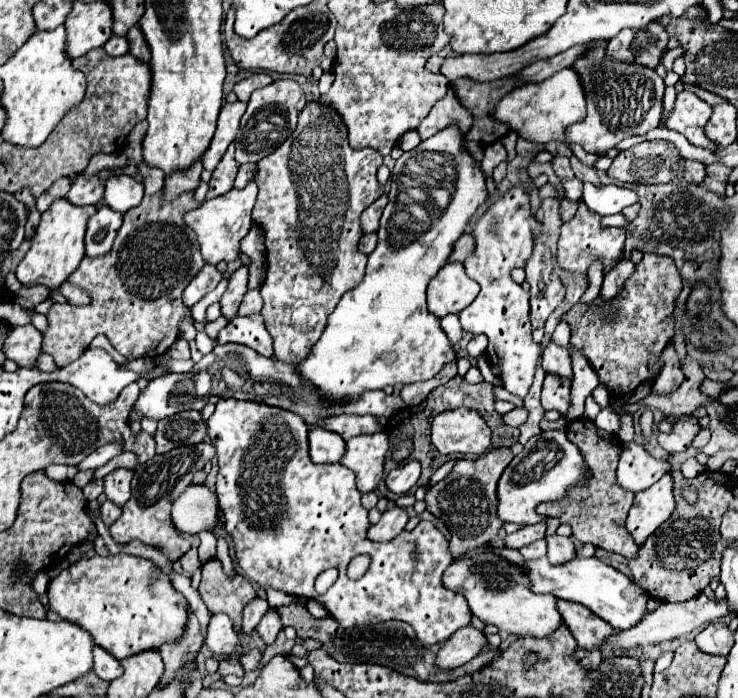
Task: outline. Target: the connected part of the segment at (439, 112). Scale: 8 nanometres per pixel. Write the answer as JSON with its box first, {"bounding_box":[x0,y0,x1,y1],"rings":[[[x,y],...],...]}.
{"bounding_box":[417,89,471,141],"rings":[[[449,89],[445,99],[441,99],[431,113],[427,115],[427,119],[423,119],[423,123],[417,127],[417,133],[421,135],[421,141],[429,139],[431,135],[439,133],[441,129],[445,129],[447,125],[459,125],[459,131],[465,135],[467,129],[471,127],[471,113],[467,113],[467,109],[463,109],[463,105],[457,101],[455,93]]]}

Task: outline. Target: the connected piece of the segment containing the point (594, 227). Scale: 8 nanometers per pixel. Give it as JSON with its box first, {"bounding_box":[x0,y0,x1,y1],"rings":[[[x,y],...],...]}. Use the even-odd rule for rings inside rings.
{"bounding_box":[557,201,625,273],"rings":[[[583,201],[579,203],[579,209],[575,213],[575,217],[571,221],[567,221],[563,227],[561,227],[561,237],[559,237],[559,251],[557,251],[557,263],[561,269],[567,269],[567,271],[579,271],[579,273],[585,273],[589,269],[589,265],[601,257],[603,261],[603,269],[609,271],[613,269],[621,255],[623,255],[623,241],[625,241],[625,233],[621,227],[607,227],[603,229],[601,223],[599,223],[599,215],[593,213]]]}

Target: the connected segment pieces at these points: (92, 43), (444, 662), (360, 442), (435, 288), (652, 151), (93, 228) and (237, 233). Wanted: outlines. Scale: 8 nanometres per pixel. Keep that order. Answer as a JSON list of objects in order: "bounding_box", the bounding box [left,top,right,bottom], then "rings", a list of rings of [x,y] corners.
[{"bounding_box":[67,1,111,59],"rings":[[[75,1],[67,15],[67,57],[77,59],[111,37],[111,7],[105,1]]]},{"bounding_box":[435,625,487,669],"rings":[[[467,625],[463,629],[459,629],[457,633],[453,633],[443,643],[443,647],[437,653],[435,665],[439,665],[439,669],[461,667],[467,661],[471,661],[475,655],[479,655],[485,643],[487,643],[485,635],[481,631],[477,631],[473,625]]]},{"bounding_box":[341,431,389,493],"rings":[[[383,431],[373,435],[351,437],[345,443],[345,455],[341,457],[341,465],[355,471],[357,489],[361,493],[369,493],[377,487],[383,477],[383,459],[389,449],[387,435]]]},{"bounding_box":[427,263,479,319],"rings":[[[447,263],[437,277],[429,281],[427,305],[429,313],[443,319],[451,313],[461,313],[477,297],[479,285],[467,277],[461,263]]]},{"bounding_box":[607,141,705,185],"rings":[[[645,141],[627,151],[621,151],[607,169],[607,175],[621,183],[675,183],[685,179],[687,183],[699,185],[705,179],[705,165],[683,159],[679,149],[669,141]]]},{"bounding_box":[85,205,123,257],"rings":[[[107,205],[99,207],[95,215],[87,221],[87,233],[85,233],[85,247],[87,255],[97,257],[111,251],[115,235],[123,223],[123,215],[109,209]]]},{"bounding_box":[185,181,257,265],"rings":[[[249,181],[245,189],[231,189],[229,193],[205,201],[199,209],[193,209],[185,215],[185,223],[197,233],[203,259],[209,265],[217,265],[221,261],[235,261],[239,255],[239,243],[251,229],[251,209],[257,199],[257,185]]]}]

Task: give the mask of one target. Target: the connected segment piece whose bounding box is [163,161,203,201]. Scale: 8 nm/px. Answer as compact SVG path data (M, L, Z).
M195 161L191 169L185 169L183 173L171 173L171 177L165 177L165 199L173 201L185 191L195 191L199 185L199 175L203 171L201 161Z

